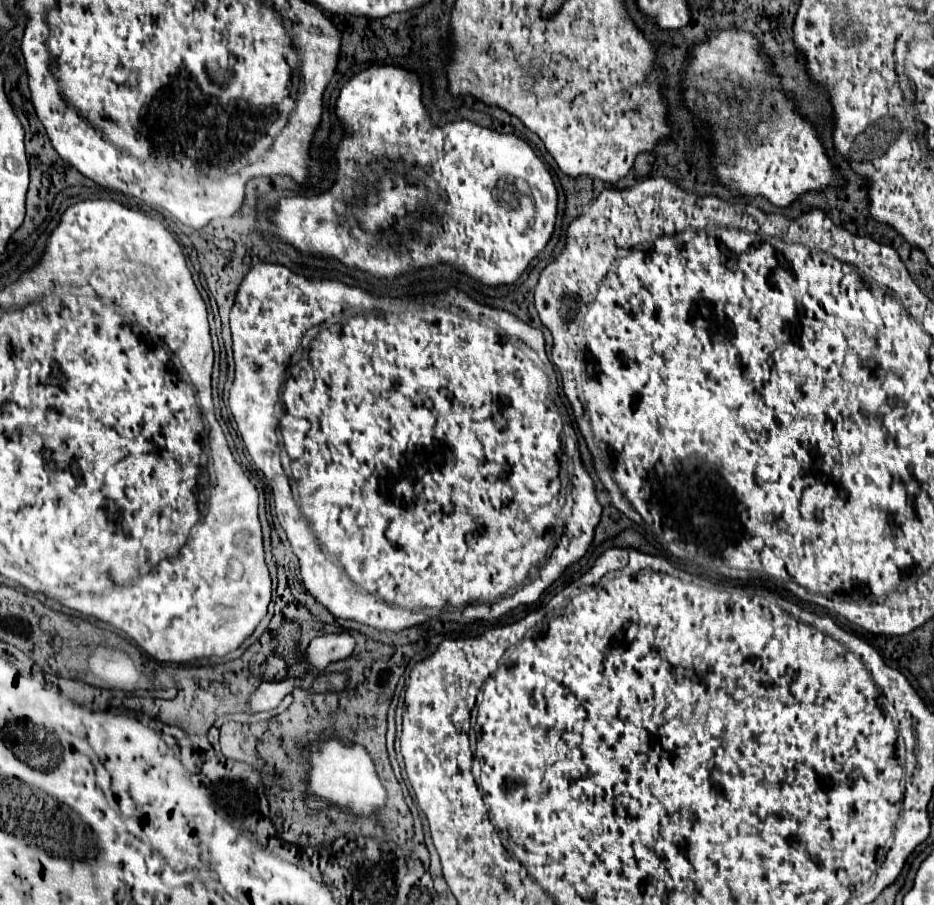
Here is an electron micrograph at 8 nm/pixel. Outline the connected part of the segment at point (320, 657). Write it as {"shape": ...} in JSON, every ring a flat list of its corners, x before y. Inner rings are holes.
{"shape":[[348,633,342,635,322,635,310,641,306,653,304,653,304,661,308,663,308,667,316,669,316,671,324,671,328,667,328,663,338,661,338,659,346,659,354,649,354,637]]}

